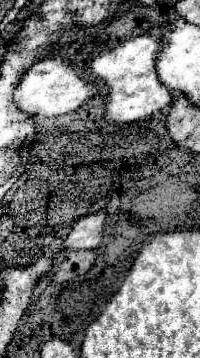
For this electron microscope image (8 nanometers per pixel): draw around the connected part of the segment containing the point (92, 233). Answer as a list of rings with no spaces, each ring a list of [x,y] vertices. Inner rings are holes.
[[[98,210],[98,212],[92,212],[92,214],[80,218],[74,224],[72,232],[68,234],[64,248],[68,248],[68,250],[98,248],[98,244],[102,242],[106,224],[108,224],[108,212],[106,210]]]

